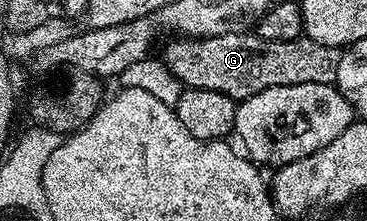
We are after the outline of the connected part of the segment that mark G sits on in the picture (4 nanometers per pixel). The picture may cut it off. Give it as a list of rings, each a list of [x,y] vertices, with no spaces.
[[[255,32],[230,33],[202,39],[172,39],[164,49],[162,60],[168,70],[189,89],[222,91],[222,95],[239,103],[263,89],[298,83],[335,82],[340,49],[314,43],[301,35],[292,41],[267,41]]]

